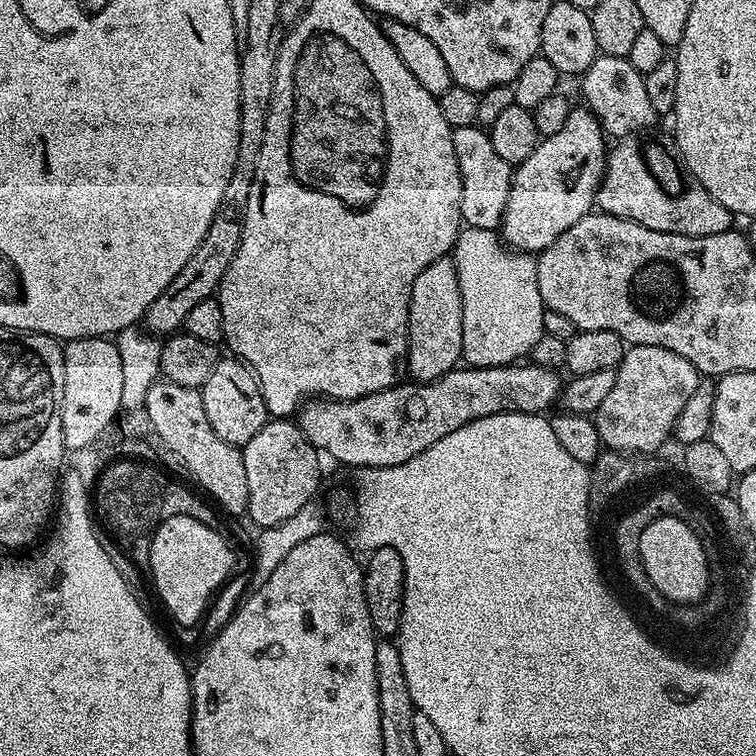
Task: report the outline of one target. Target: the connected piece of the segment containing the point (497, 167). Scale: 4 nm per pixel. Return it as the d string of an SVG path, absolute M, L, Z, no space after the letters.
M476 124L452 129L452 141L462 182L461 221L469 228L499 229L504 219L506 198L510 198L513 165L494 154L487 131Z

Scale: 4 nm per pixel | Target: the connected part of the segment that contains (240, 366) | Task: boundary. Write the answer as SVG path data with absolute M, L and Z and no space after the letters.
M222 358L214 366L214 374L206 378L204 387L199 389L202 406L206 410L206 418L210 418L210 426L222 442L242 446L262 430L270 417L268 407L262 398L260 384L256 375L243 360L235 358Z

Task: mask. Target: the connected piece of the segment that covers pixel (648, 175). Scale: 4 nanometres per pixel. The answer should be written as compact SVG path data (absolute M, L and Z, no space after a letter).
M633 134L615 141L607 149L604 176L596 191L599 211L623 220L633 220L650 230L683 236L722 234L733 227L733 213L718 202L660 144L640 144L641 137Z

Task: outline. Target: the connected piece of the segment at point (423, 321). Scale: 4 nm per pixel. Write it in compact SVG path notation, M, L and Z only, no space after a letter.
M451 255L438 258L414 278L408 311L408 355L406 372L416 382L437 380L461 363L462 290L458 286L458 270Z

